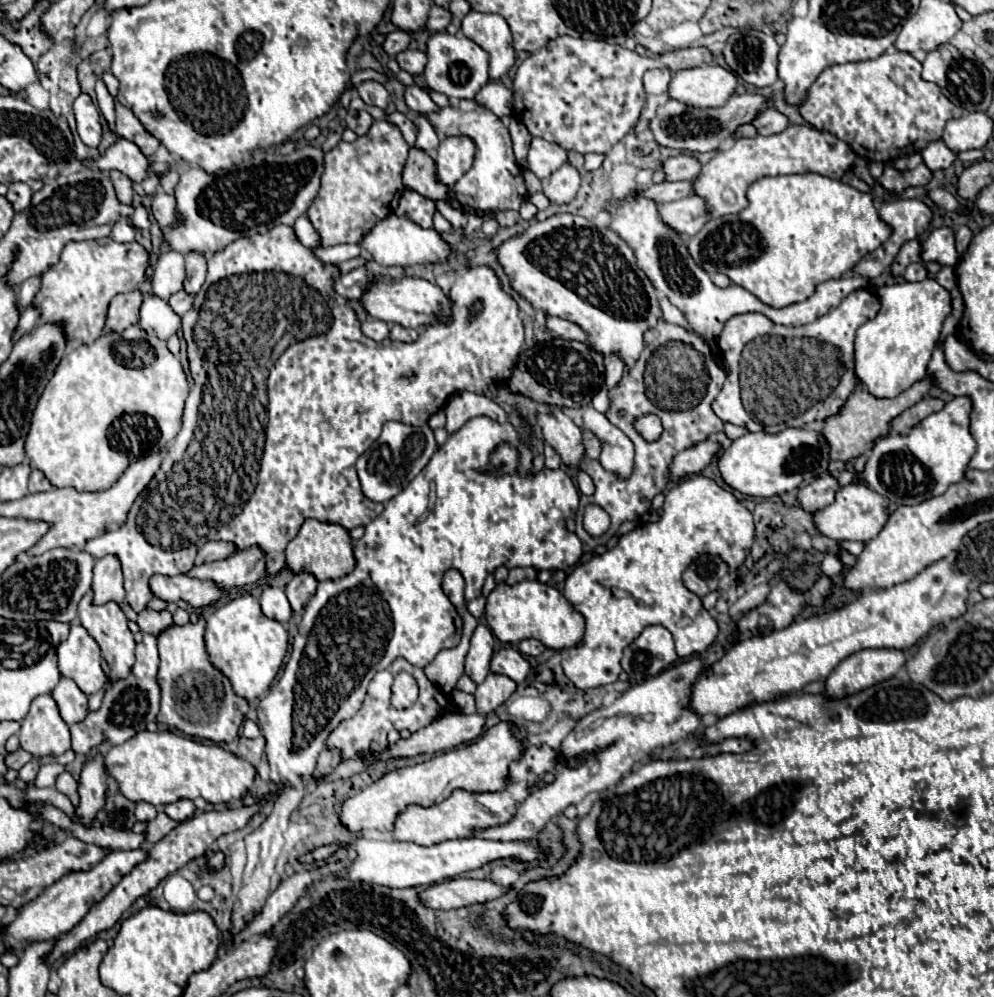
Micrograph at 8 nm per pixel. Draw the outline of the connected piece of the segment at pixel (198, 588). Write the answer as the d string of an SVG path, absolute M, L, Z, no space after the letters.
M152 575L148 581L148 587L152 589L152 595L156 599L162 599L166 603L176 603L182 599L196 609L208 607L224 595L224 591L220 591L214 583L198 581L186 575L176 575L176 577Z

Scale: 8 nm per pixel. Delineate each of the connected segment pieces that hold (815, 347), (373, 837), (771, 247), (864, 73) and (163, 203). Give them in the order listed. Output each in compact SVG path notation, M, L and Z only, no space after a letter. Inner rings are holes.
M856 291L856 293L850 293L850 295L846 297L846 301L842 301L836 309L828 311L826 315L822 315L822 319L816 319L814 323L800 325L800 327L776 325L776 323L772 323L768 317L764 317L762 313L742 313L742 315L734 315L732 319L726 321L724 331L722 331L720 337L718 337L718 347L720 347L720 351L722 351L722 355L724 355L724 367L726 367L728 377L726 377L724 387L722 387L722 391L720 391L720 397L712 403L714 413L716 413L722 421L728 421L728 423L734 423L734 425L742 425L742 427L746 427L748 431L760 431L760 425L762 425L762 429L764 429L766 433L778 433L778 431L782 431L782 429L786 429L786 427L804 427L804 425L814 425L814 423L820 425L824 419L832 417L832 413L838 413L838 411L840 411L840 405L844 405L844 401L852 395L852 389L856 389L856 385L860 387L860 381L856 383L856 373L854 373L854 333L856 333L856 329L858 329L860 325L864 325L866 321L874 319L874 317L878 315L878 311L880 311L880 301L878 301L878 297L876 297L872 291ZM742 363L752 363L752 373L756 375L756 407L752 409L752 413L746 413L746 409L742 407L742 393L740 393L740 373L742 373L740 365L742 365Z
M374 829L362 831L359 839L346 845L346 849L356 851L356 857L346 867L344 877L350 881L368 881L372 885L386 885L386 887L428 887L434 883L440 883L444 879L458 877L464 871L478 869L490 861L496 859L520 859L520 861L534 861L540 859L540 853L536 849L536 843L532 841L486 841L486 839L454 839L454 841L442 841L440 845L416 845L416 843L402 843L392 841L391 832L379 832Z
M816 173L762 177L750 185L748 201L750 205L736 215L710 219L700 233L694 235L688 249L702 269L728 275L732 283L748 289L770 307L806 301L816 291L818 283L840 279L844 273L852 271L866 253L878 249L892 233L890 225L880 219L870 193L862 193L842 181Z
M896 51L896 53L884 53L878 59L862 61L862 63L844 63L844 65L832 65L820 73L820 77L814 81L814 85L808 89L806 103L800 105L800 115L804 121L808 121L812 127L820 131L828 131L842 141L846 141L852 151L866 159L866 161L892 161L906 153L918 153L924 149L924 145L938 141L942 137L944 125L952 117L962 117L964 109L950 103L940 87L936 83L928 83L920 77L922 63L916 61L910 53Z
M158 191L152 197L152 207L150 207L154 219L160 223L160 227L170 227L176 221L176 199L172 195L166 195L164 191Z

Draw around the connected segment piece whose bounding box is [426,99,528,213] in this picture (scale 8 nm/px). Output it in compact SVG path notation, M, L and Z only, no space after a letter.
M462 99L426 117L434 125L436 131L442 131L444 135L468 135L476 143L476 157L474 157L470 171L464 173L452 189L454 197L460 201L466 213L472 213L472 209L488 211L488 213L520 209L520 205L528 199L528 193L526 193L522 169L518 167L514 159L510 133L506 125L500 121L500 117L496 117L486 107L480 107L478 103L470 99Z

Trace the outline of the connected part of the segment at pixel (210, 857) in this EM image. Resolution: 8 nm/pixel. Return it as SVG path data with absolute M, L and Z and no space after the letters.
M208 851L206 853L206 867L210 867L212 871L224 869L224 853L222 851Z

